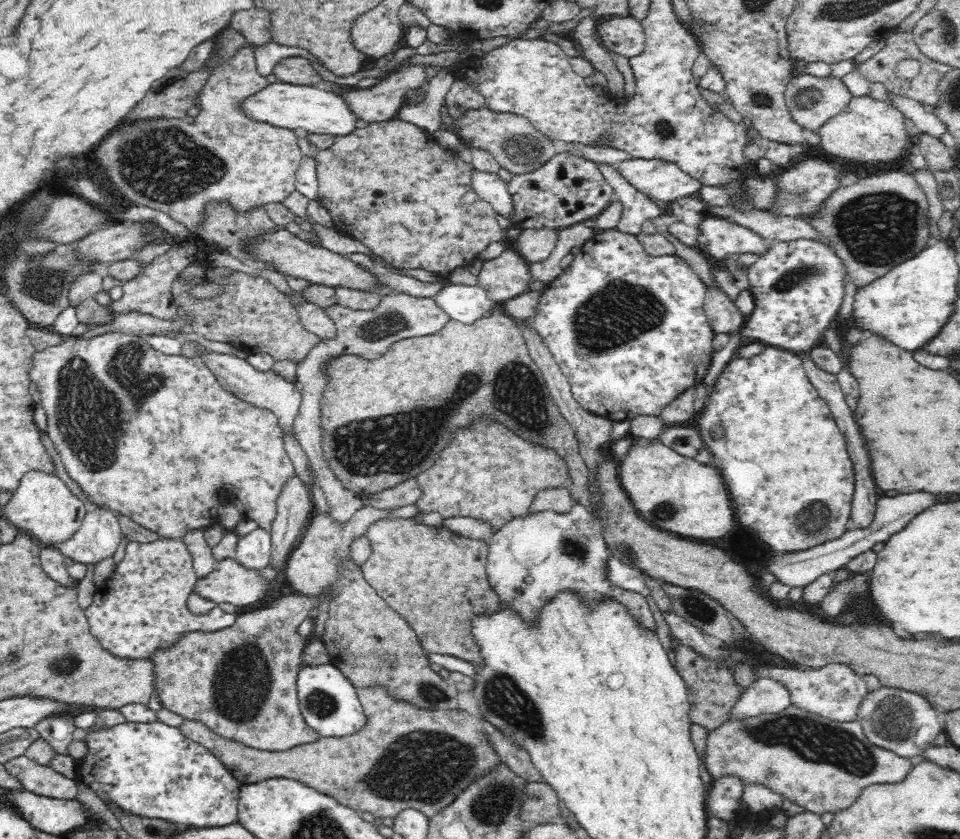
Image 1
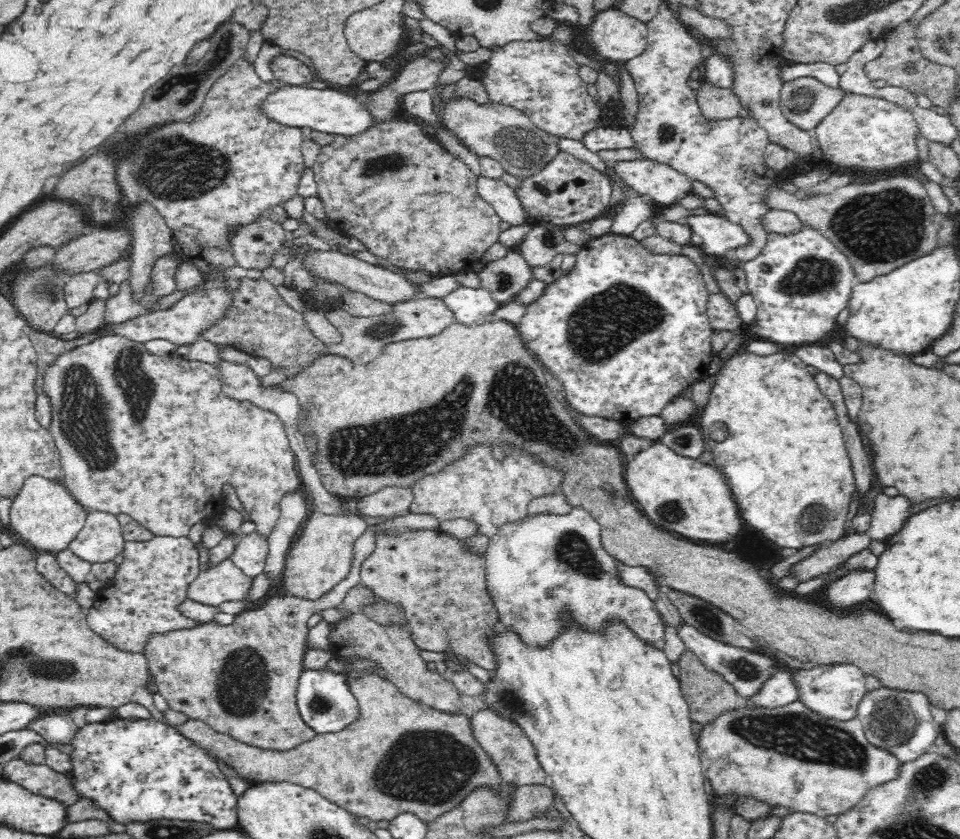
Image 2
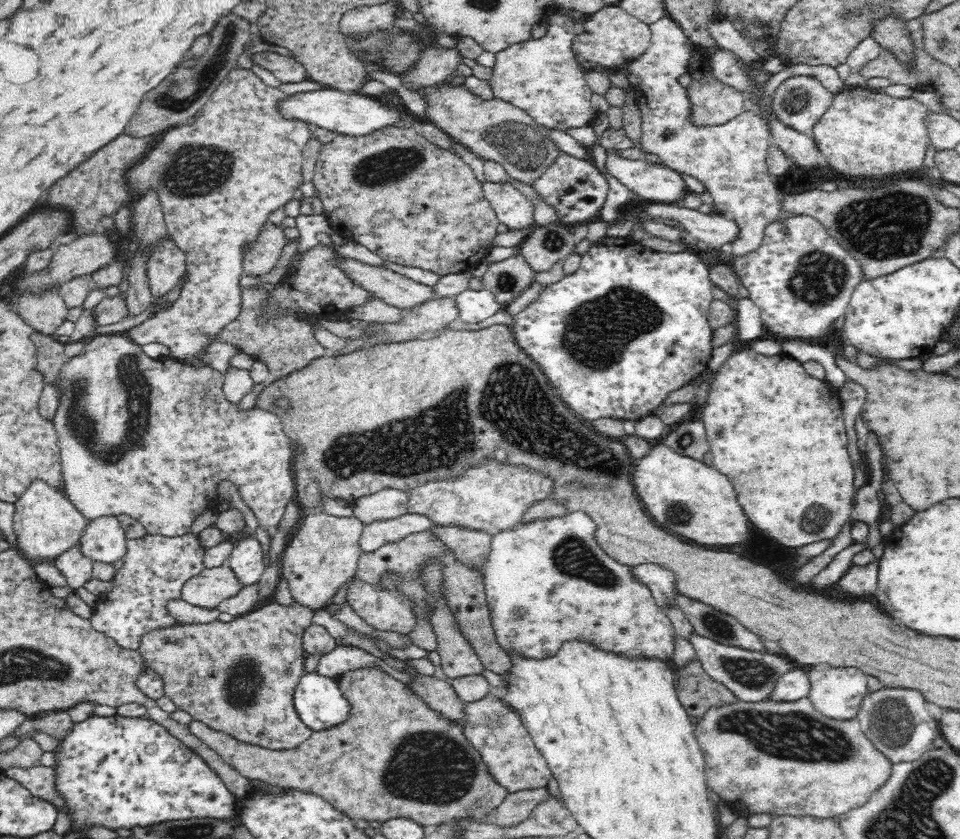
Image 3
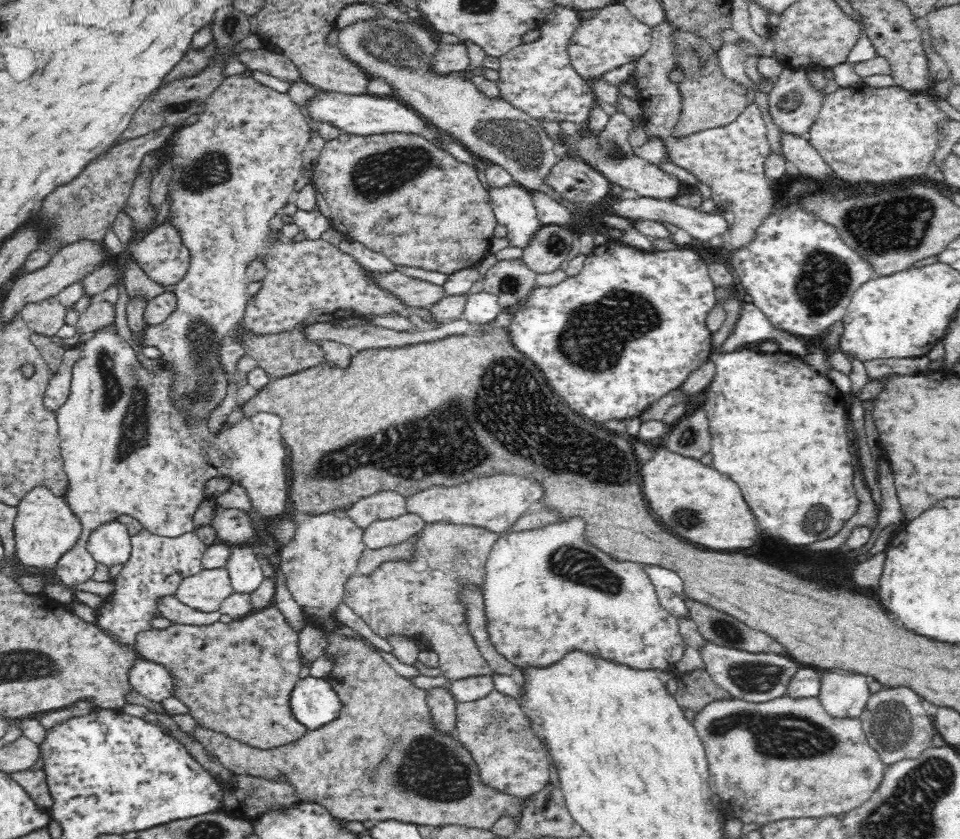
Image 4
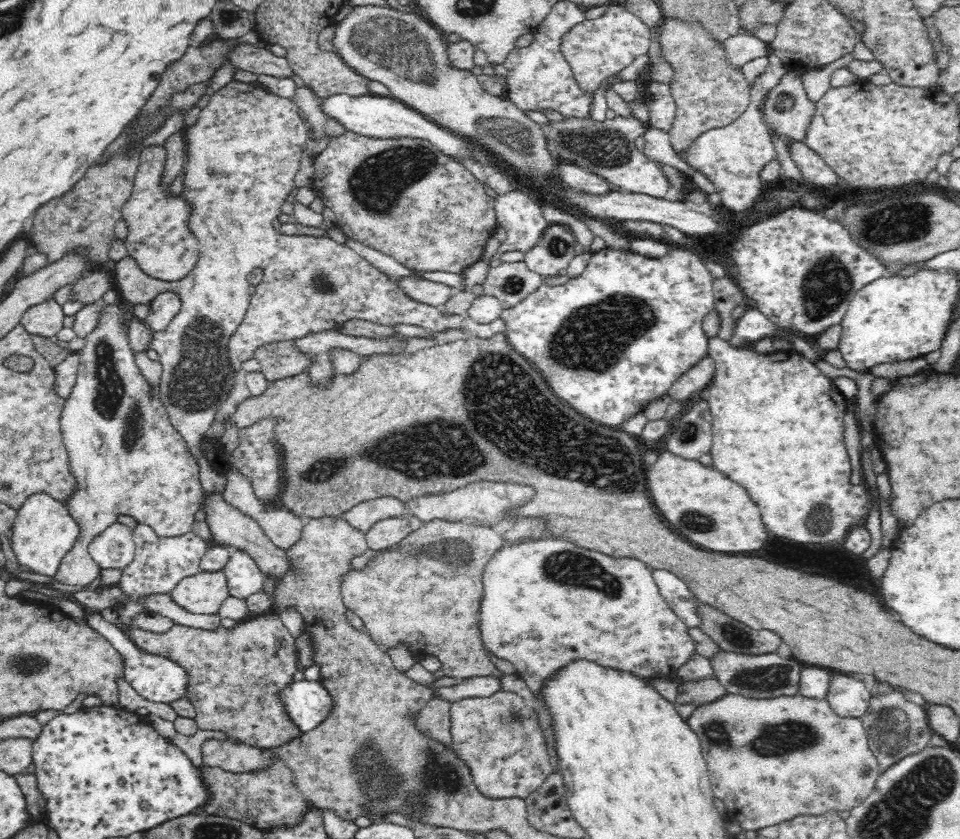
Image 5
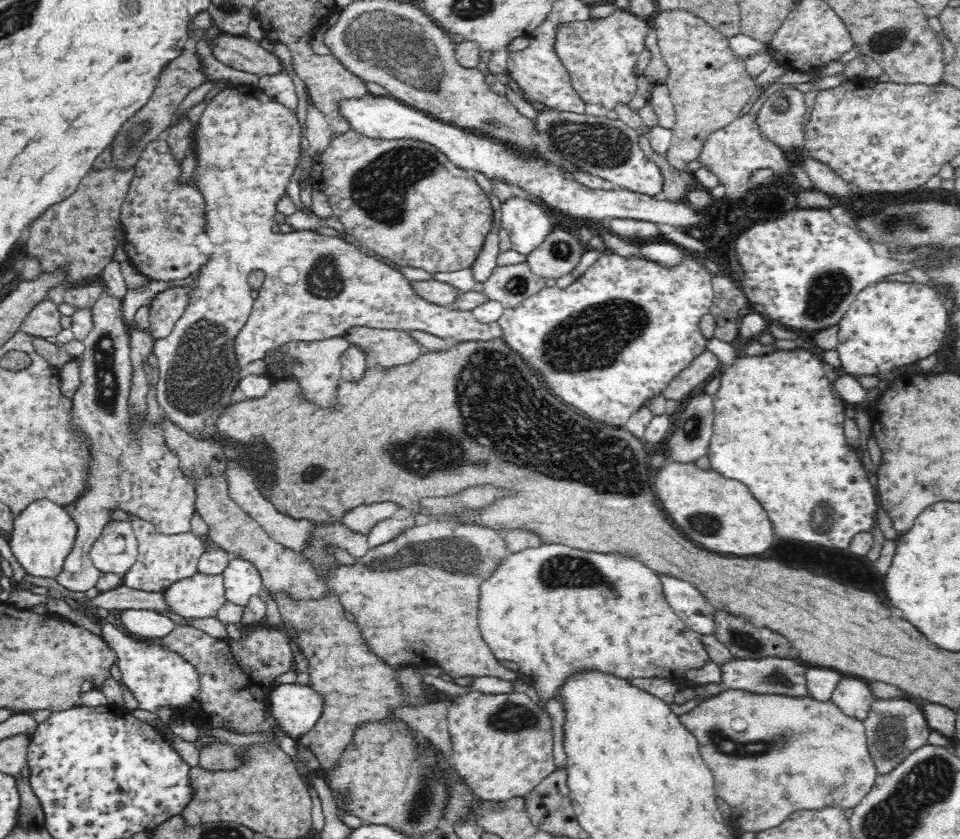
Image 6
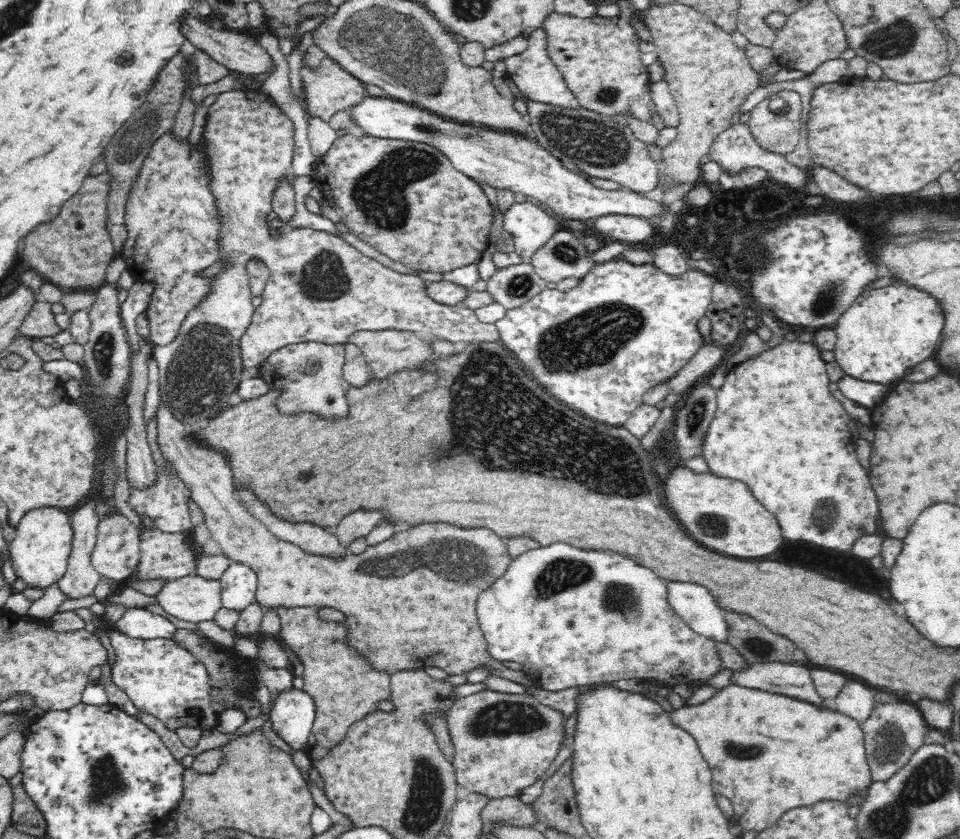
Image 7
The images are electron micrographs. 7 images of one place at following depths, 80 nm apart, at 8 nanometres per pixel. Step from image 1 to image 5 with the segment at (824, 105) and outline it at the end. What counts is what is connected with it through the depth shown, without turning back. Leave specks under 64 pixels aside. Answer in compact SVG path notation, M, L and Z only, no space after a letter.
M786 69L776 86L767 92L762 110L763 118L772 132L779 136L788 137L791 141L800 140L800 142L804 142L816 113L816 102L808 97L808 91L806 91L802 82L802 75L803 71Z

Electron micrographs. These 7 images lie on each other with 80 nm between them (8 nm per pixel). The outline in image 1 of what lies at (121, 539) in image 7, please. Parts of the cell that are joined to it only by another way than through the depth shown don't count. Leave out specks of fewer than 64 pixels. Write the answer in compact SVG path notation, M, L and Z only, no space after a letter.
M90 507L80 528L54 548L76 564L94 564L113 555L122 538L118 514L106 509Z

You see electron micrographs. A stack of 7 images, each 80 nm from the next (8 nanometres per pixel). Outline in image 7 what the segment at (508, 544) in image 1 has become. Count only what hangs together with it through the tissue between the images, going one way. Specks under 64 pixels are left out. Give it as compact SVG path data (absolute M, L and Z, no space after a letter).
M554 542L550 546L541 546L527 550L512 558L506 570L480 591L477 600L477 620L488 645L489 654L500 662L510 661L522 665L522 671L532 678L538 678L538 686L548 692L560 692L570 687L589 685L595 682L616 682L632 678L657 678L667 686L679 684L681 680L710 680L722 669L718 659L714 640L691 630L678 614L670 607L667 599L665 579L658 576L649 567L640 565L631 558L624 558L620 553L610 550L582 550L564 542Z

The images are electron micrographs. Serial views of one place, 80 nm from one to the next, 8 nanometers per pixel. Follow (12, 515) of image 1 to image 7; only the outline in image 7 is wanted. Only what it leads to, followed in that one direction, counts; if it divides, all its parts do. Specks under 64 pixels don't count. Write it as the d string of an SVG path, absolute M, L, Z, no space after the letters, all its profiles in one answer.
M44 505L27 510L15 524L15 537L8 544L9 559L18 578L30 587L50 590L65 573L73 546L74 529L68 511L61 507Z

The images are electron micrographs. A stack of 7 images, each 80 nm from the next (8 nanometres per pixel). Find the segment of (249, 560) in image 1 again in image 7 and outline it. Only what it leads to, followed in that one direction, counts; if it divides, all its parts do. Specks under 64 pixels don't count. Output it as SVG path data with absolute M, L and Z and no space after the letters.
M232 561L220 578L224 608L244 610L257 596L258 575L246 564Z

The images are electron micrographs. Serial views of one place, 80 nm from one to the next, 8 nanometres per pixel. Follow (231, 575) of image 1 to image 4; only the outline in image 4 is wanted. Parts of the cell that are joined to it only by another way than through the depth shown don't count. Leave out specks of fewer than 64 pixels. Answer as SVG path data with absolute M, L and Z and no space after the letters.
M228 567L202 569L198 574L182 580L175 598L200 612L219 611L224 599L235 594Z

